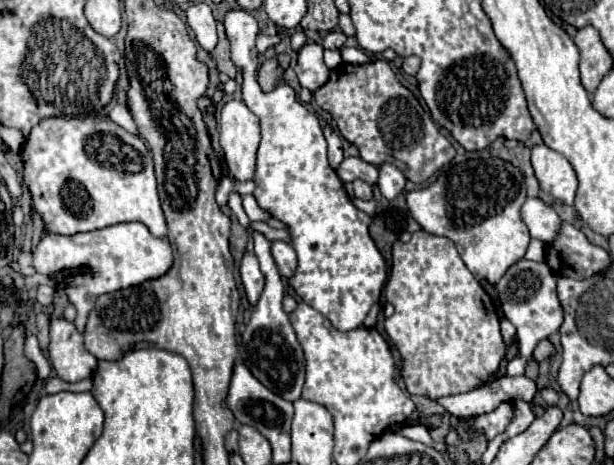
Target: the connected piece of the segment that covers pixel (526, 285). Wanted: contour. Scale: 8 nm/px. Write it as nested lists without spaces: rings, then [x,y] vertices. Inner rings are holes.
[[[521,259],[515,265],[511,265],[507,269],[507,273],[501,277],[501,281],[495,285],[497,293],[499,293],[501,309],[503,309],[505,317],[517,329],[517,345],[519,345],[519,353],[521,353],[521,357],[509,361],[509,365],[507,365],[509,377],[523,375],[525,363],[531,359],[535,345],[541,339],[549,337],[551,333],[559,331],[559,327],[563,323],[563,311],[561,311],[561,303],[557,299],[555,285],[557,285],[557,275],[553,275],[553,271],[549,271],[549,267],[545,267],[545,263],[527,261],[527,259]]]

